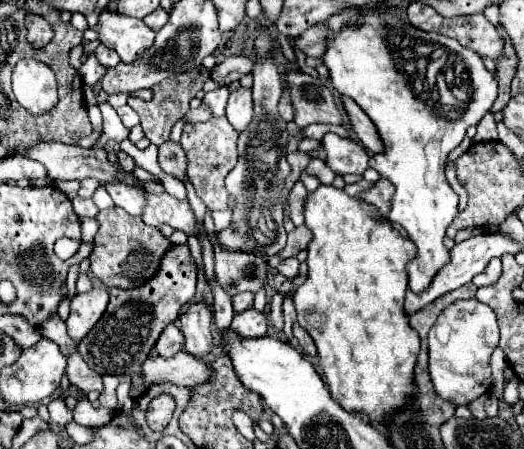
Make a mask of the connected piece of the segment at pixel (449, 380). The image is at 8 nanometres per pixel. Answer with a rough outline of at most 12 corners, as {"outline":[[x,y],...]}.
{"outline":[[452,303],[428,333],[442,399],[468,405],[490,389],[494,311]]}

